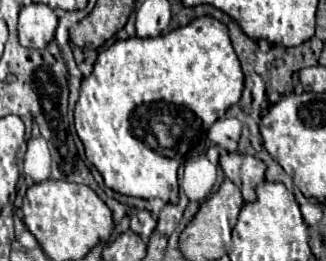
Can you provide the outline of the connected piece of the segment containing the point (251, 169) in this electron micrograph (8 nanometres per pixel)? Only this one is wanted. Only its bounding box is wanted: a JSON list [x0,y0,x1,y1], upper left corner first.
[220,154,266,202]

